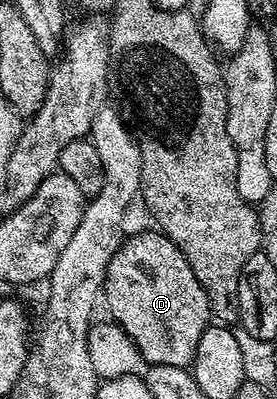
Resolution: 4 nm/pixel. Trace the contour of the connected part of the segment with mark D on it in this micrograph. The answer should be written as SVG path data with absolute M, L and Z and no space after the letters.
M158 230L143 231L140 235L131 235L122 240L119 248L107 266L107 279L103 282L105 307L111 310L110 318L118 323L119 328L135 343L141 357L151 365L173 365L190 368L195 362L197 341L212 322L211 306L201 281L193 277L189 261L177 249L175 242Z

